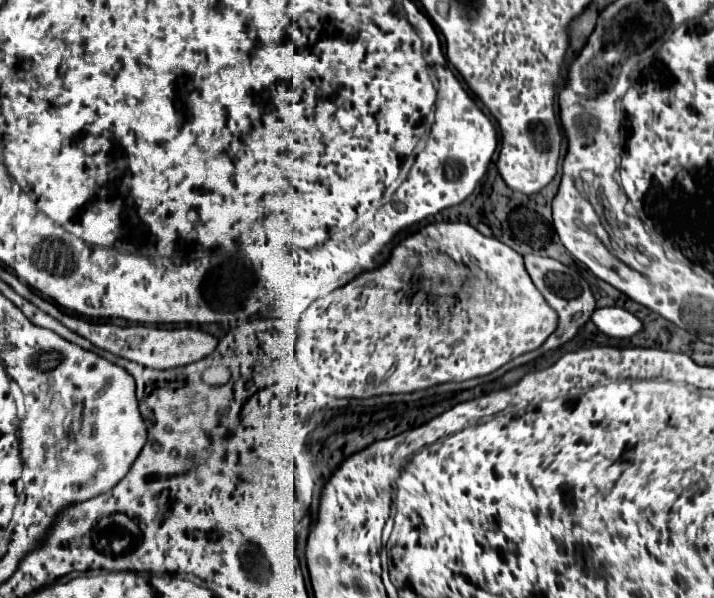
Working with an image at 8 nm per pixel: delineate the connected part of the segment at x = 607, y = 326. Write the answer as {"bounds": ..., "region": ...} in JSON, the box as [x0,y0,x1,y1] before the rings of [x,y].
{"bounds":[591,306,641,338],"region":[[[617,306],[597,308],[591,316],[591,322],[599,328],[599,332],[611,338],[631,338],[641,330],[641,320]]]}

